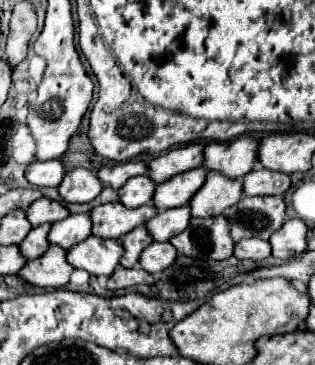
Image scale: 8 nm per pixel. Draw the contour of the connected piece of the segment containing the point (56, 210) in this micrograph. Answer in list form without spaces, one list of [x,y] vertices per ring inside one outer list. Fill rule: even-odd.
[[[39,198],[25,210],[25,216],[33,226],[39,226],[39,224],[53,224],[61,218],[67,218],[69,212],[61,202],[55,202],[49,198]]]

